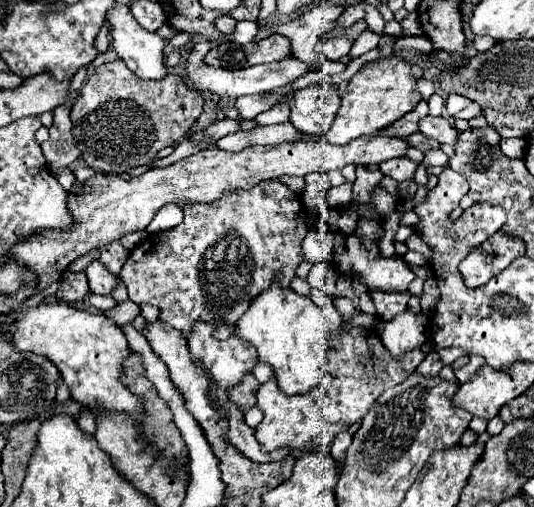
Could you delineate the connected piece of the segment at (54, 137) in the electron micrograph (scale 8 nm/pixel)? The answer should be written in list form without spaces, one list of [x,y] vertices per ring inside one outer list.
[[[58,106],[54,110],[54,124],[50,126],[50,138],[42,144],[42,152],[52,172],[58,168],[66,168],[80,158],[80,150],[74,146],[72,138],[72,122],[68,108]]]

